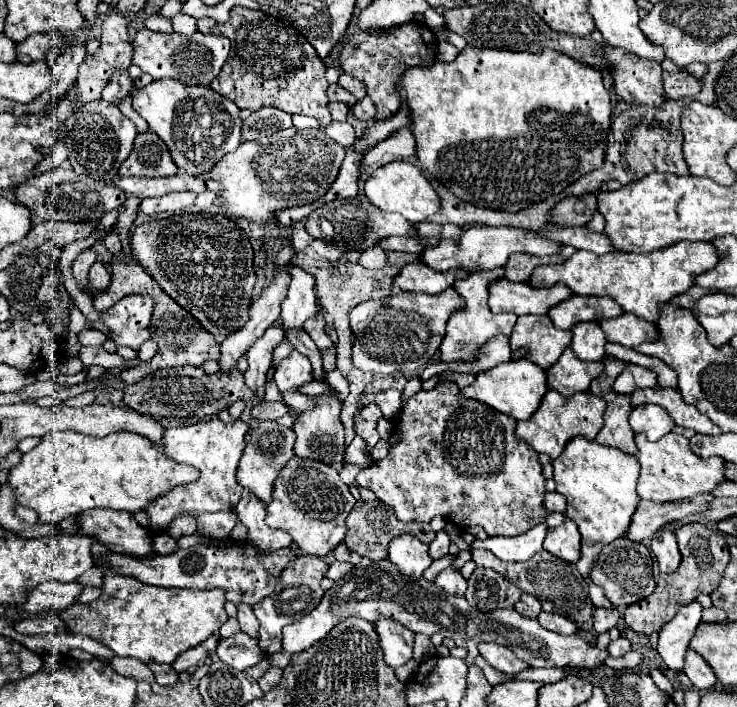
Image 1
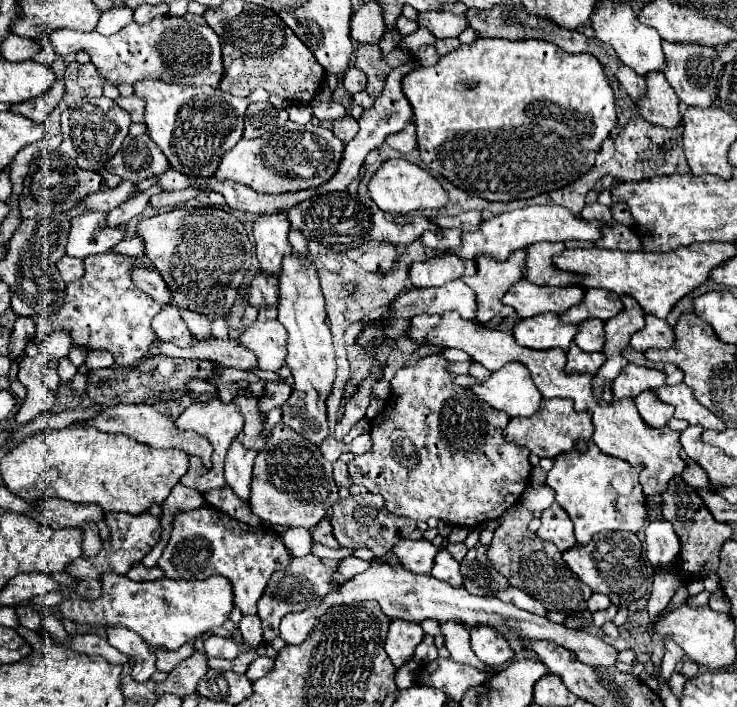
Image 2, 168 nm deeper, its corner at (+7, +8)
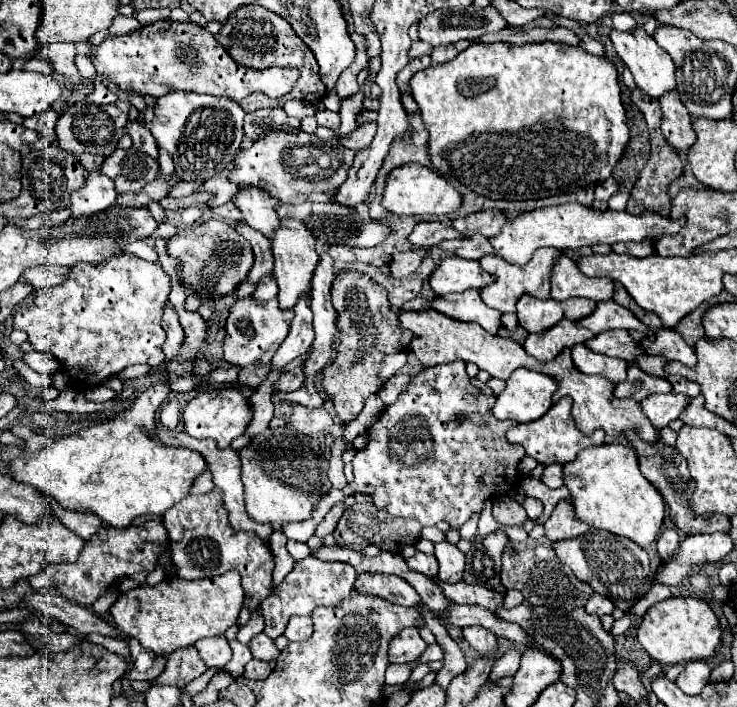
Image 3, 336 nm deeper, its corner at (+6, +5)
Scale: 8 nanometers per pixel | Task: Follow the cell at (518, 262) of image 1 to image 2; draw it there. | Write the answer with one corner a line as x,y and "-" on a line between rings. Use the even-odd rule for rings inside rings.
537,242
537,244
527,246
523,278
533,284
539,284
539,286
573,286
573,284
577,284
577,276
565,274
551,264
551,258
555,254
561,254
563,250
565,250
565,246
561,242
557,242
557,244

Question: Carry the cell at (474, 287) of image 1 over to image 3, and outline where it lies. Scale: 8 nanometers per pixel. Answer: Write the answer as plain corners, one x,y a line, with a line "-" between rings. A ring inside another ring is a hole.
544,247
538,249
532,259
526,265
512,265
506,263
502,257
486,257
480,259
480,267
492,275
496,275
496,283
490,287
484,287
480,291
484,303
492,309
498,309
500,313
516,313
516,301
522,295
532,295
536,299
550,299
550,277
552,277
552,267
556,259
562,255
560,249
556,247

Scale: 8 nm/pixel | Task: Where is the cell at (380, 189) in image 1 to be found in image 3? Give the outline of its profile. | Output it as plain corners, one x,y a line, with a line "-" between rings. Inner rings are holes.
408,163
396,167
388,175
382,205
394,215
446,215
454,213
462,205
462,195
454,189
452,183
448,183
442,175
434,173
430,167

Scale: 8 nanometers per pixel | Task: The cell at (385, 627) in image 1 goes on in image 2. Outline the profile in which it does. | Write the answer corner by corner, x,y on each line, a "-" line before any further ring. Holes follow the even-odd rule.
391,620
385,638
385,652
389,654
391,662
399,668
413,658
413,652
421,642
421,638
423,628
419,624
409,624
405,620

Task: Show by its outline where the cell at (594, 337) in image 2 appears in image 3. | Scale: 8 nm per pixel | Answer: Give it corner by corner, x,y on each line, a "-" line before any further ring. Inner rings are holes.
606,331
590,339
586,347
590,347
594,353
618,357
628,363
636,363
636,357
644,355
644,349
630,337
628,331

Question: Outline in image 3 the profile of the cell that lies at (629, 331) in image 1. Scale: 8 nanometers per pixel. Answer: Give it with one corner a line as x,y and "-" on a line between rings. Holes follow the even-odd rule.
660,329
656,333
656,341
648,341
646,337
640,343
648,355
664,355
670,361
680,361
688,367
696,365
694,349
672,329

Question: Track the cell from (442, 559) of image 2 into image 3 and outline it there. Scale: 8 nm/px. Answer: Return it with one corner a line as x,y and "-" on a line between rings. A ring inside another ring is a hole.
442,541
434,545
434,555
440,563
440,573
438,579
446,581
446,583
458,583
462,581
462,573
464,573
464,553
460,553
460,549
450,543
450,541

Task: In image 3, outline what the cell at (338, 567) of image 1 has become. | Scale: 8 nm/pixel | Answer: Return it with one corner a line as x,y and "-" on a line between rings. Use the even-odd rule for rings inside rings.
366,573
356,579
354,589
362,591
364,595
378,595
390,603
406,605
406,607
412,607
420,601
420,595
416,593
416,589
408,581
404,581
402,577
396,577
396,575

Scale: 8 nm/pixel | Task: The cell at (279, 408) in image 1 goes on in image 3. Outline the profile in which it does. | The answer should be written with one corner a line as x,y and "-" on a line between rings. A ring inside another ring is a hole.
304,365
282,373
280,381
276,383
276,389
280,389
280,391
296,391
296,389
302,387
302,383
304,383

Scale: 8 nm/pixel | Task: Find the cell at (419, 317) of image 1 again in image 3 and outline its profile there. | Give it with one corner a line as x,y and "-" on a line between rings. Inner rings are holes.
470,289
464,293
452,293
452,295
444,295
444,297
436,297
432,301
432,309
458,319
458,321
468,321
468,323
478,323
480,327
484,327
490,335
498,335
498,331
502,329
502,313
496,309
490,309
482,297
480,291

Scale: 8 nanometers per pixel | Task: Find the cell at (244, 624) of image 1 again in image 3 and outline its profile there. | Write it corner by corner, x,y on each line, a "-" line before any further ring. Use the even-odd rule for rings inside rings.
264,633
254,635
252,641
248,643
248,647
250,647
254,659
262,659
262,661
276,661
276,657
278,657
278,653
280,653
280,651
276,649
274,641
266,639

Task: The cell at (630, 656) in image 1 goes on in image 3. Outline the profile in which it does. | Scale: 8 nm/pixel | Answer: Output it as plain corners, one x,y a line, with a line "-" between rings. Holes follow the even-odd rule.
668,597
654,603
638,627
638,641
652,659
664,665
708,659
720,643
720,623
708,603
694,597

